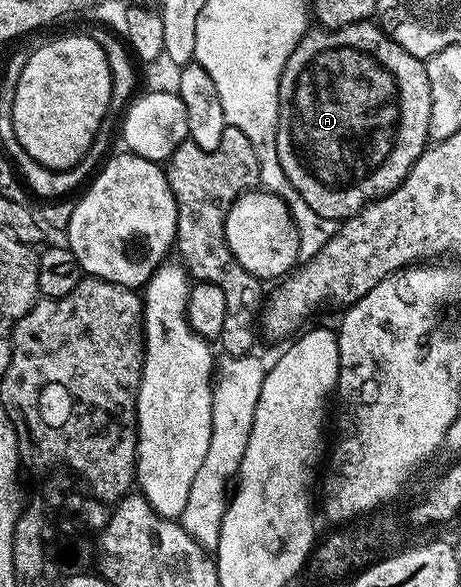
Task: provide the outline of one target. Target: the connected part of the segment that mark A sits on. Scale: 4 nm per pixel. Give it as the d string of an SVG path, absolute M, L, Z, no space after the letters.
M371 21L355 22L349 26L343 26L337 30L323 28L309 29L304 39L296 45L290 60L286 60L286 68L280 77L278 88L278 132L276 133L276 147L278 148L278 160L282 164L282 172L294 184L298 196L318 212L323 218L343 220L352 218L362 207L369 202L377 202L382 196L394 192L398 184L410 172L414 160L429 145L428 129L430 128L430 81L427 79L427 68L421 59L410 56L406 48L399 46L393 38L388 37L379 25Z

